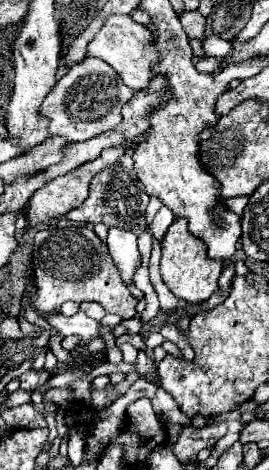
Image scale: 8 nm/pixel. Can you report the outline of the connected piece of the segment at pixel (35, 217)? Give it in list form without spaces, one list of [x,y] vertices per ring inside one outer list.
[[[137,136],[135,140],[123,142],[123,144],[115,146],[115,148],[107,148],[107,150],[103,150],[103,152],[99,154],[97,160],[87,162],[87,164],[83,164],[83,166],[79,166],[79,168],[75,168],[75,170],[71,170],[71,172],[67,172],[67,174],[63,174],[63,176],[57,176],[55,180],[47,182],[47,184],[45,184],[43,188],[39,188],[39,190],[31,196],[31,200],[27,202],[27,208],[29,208],[29,212],[27,212],[29,224],[35,226],[37,222],[47,222],[47,220],[51,220],[51,218],[55,218],[55,216],[63,216],[63,214],[67,214],[69,210],[81,206],[81,204],[85,202],[85,198],[89,196],[91,178],[93,178],[97,172],[101,172],[103,168],[107,168],[109,164],[115,164],[117,158],[121,158],[129,148],[135,148],[135,146],[141,144],[141,142],[145,142],[145,136]]]

